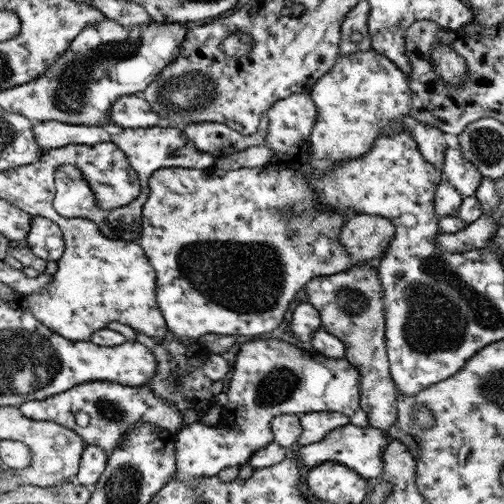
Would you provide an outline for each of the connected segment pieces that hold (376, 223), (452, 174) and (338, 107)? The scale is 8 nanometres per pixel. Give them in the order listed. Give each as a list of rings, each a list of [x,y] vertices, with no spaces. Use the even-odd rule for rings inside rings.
[[[356,215],[347,219],[340,242],[351,254],[354,263],[380,261],[395,238],[395,227],[392,220],[384,216]]]
[[[446,148],[442,173],[463,197],[475,196],[483,177],[476,168],[463,158],[460,148]]]
[[[372,48],[338,58],[335,66],[315,82],[310,96],[317,109],[317,121],[311,135],[311,164],[324,174],[329,172],[332,164],[358,160],[360,156],[368,154],[381,131],[391,124],[403,124],[407,128],[403,121],[411,112],[409,77],[396,67],[396,63]]]

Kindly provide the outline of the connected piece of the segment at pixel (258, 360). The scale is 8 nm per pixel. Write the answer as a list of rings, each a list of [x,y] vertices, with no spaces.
[[[255,339],[243,343],[236,355],[233,366],[232,381],[226,386],[228,403],[220,416],[218,427],[186,425],[175,433],[175,449],[179,474],[176,480],[200,482],[204,478],[217,476],[226,466],[245,465],[260,448],[272,444],[275,433],[271,420],[279,414],[292,413],[306,415],[311,412],[341,412],[351,417],[351,423],[362,428],[371,426],[370,417],[362,407],[362,377],[359,368],[342,357],[332,359],[316,352],[308,351],[278,339]]]

